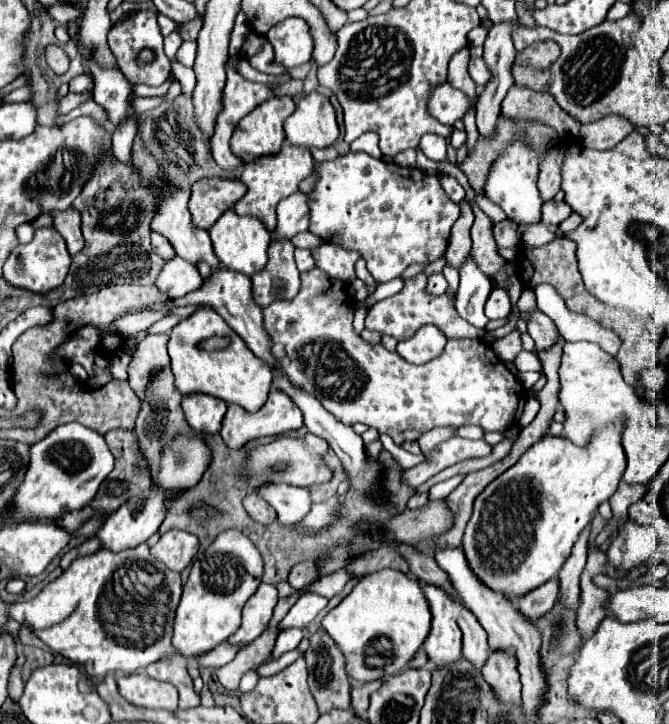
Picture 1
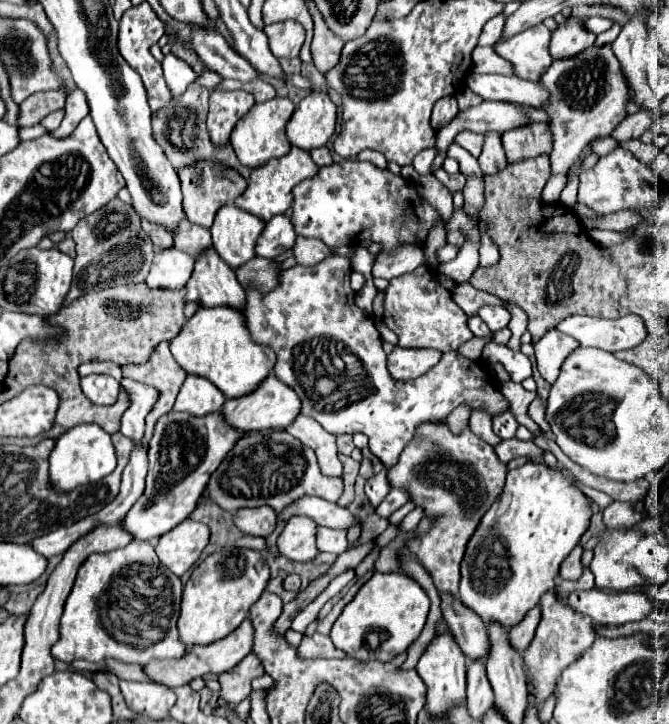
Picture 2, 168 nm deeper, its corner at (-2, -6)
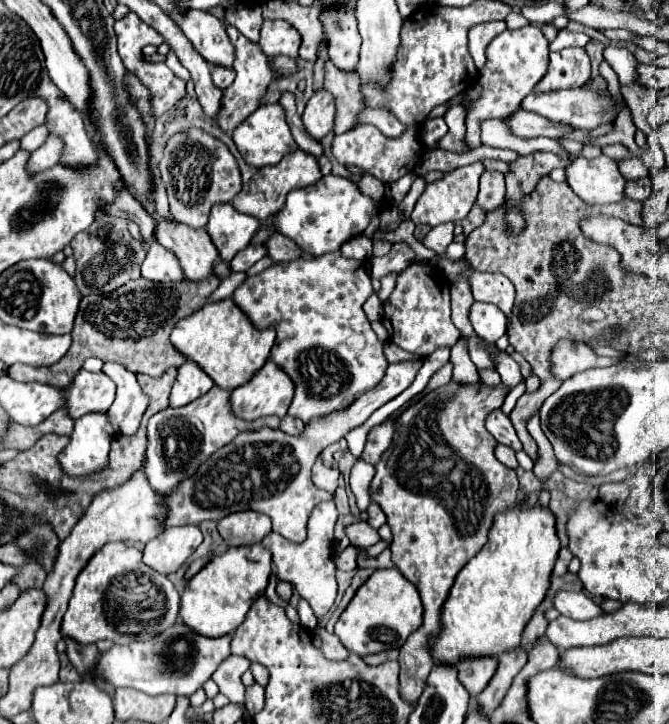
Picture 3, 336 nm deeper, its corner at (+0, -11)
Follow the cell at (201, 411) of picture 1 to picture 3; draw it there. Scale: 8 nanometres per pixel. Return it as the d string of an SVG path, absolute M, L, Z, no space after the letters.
M185 361L179 367L179 375L177 375L175 385L171 389L169 405L171 407L189 405L193 399L199 399L201 395L205 395L213 385L215 383L205 375L205 371L201 367L197 367L191 361Z

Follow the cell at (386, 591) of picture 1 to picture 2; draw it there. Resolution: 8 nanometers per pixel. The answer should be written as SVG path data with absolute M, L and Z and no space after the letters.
M375 572L371 580L361 586L357 596L343 608L341 616L333 624L331 640L347 656L363 662L389 662L417 640L425 626L427 614L429 596L413 578L405 576L403 572Z

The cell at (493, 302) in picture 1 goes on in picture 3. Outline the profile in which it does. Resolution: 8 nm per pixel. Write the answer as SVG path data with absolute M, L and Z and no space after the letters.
M473 303L469 319L475 333L485 341L497 341L507 331L505 313L491 303Z

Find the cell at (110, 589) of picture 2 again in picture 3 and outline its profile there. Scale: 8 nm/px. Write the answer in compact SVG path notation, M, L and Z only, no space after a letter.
M109 543L99 549L77 577L61 623L61 635L81 645L103 639L115 645L129 645L135 639L155 639L165 629L173 627L179 613L179 593L167 575L153 571L141 557L143 551L127 543Z

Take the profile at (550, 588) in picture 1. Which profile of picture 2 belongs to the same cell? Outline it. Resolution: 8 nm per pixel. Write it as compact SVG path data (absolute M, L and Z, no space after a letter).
M539 606L535 610L529 610L527 618L519 622L519 626L513 626L509 630L509 642L517 652L525 652L527 646L531 644L531 638L535 636L535 626L539 624Z

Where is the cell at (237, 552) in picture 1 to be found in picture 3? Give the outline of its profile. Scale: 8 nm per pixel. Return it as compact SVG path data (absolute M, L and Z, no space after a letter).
M263 545L229 547L229 551L215 555L195 577L187 581L187 587L181 593L181 623L185 623L191 631L213 639L233 633L245 619L253 601L265 593L269 575L271 553Z

